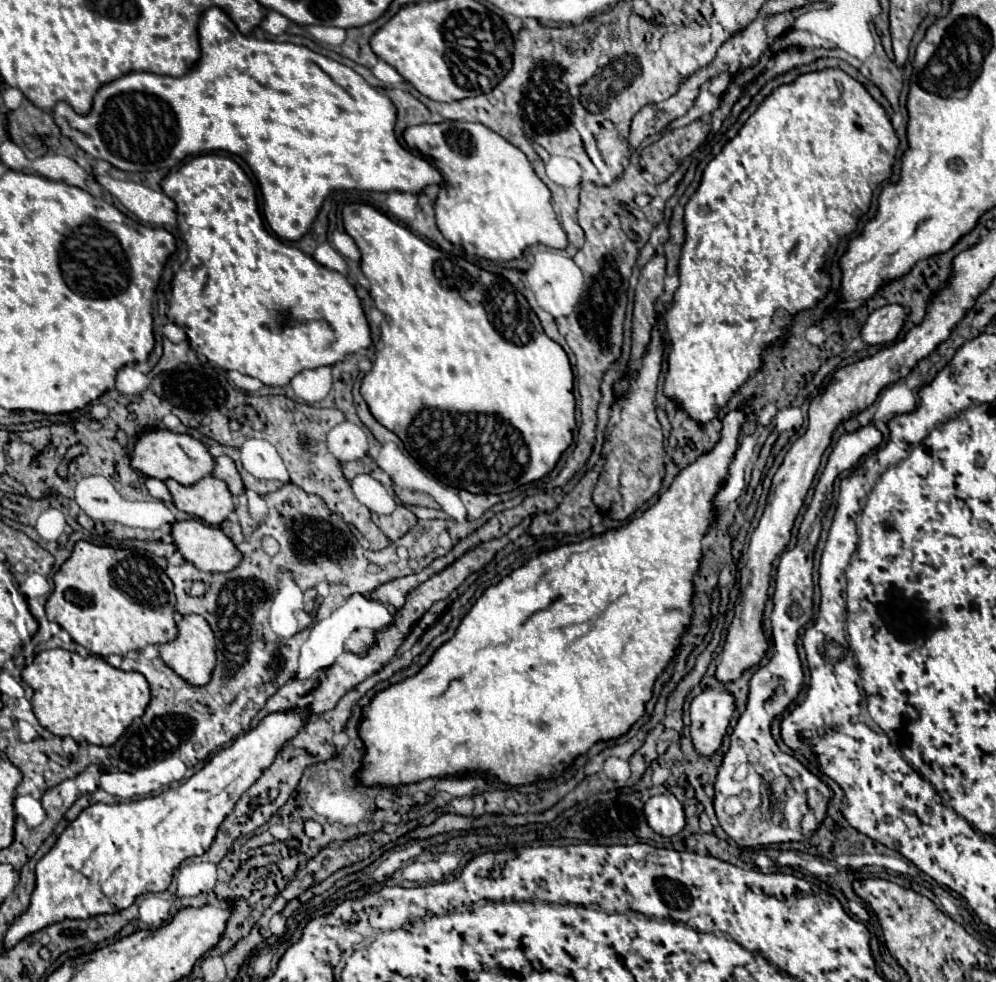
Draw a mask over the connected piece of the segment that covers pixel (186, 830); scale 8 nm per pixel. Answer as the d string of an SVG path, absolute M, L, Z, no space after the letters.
M293 706L287 710L267 714L257 728L241 734L229 748L219 750L199 772L187 782L161 792L159 796L141 798L127 804L93 804L85 808L59 836L55 846L37 864L37 886L31 896L31 906L25 916L13 922L13 928L5 934L5 946L13 946L25 936L65 918L87 918L97 914L113 914L129 908L139 894L163 892L169 888L173 872L187 858L201 856L215 838L215 832L223 818L233 810L239 796L271 766L285 742L293 740L309 720L307 706Z

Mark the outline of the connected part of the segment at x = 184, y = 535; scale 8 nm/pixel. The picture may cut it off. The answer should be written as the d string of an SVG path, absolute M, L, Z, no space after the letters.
M201 520L173 522L173 542L187 562L203 572L229 572L241 562L241 552L215 526Z

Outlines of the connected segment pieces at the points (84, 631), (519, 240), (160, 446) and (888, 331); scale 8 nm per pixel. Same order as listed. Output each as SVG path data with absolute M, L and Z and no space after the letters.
M79 540L73 554L53 576L55 590L45 604L47 618L65 628L71 638L95 656L125 656L135 650L143 650L147 644L165 644L177 638L175 614L175 592L173 582L161 566L153 562L151 556L111 546L95 546L91 542Z
M445 120L441 124L409 126L403 130L403 138L411 150L417 150L419 154L431 158L439 168L439 172L443 174L445 184L439 188L435 200L435 216L437 228L451 244L473 246L477 256L491 258L497 262L519 258L523 250L535 242L551 248L567 246L567 236L551 206L549 188L537 178L527 156L497 132L489 130L483 124Z
M143 428L135 436L135 446L131 450L131 468L139 470L145 476L167 480L173 478L183 486L189 486L213 470L213 456L207 452L207 446L195 440L189 434L177 434L171 430L157 430L157 428Z
M889 304L889 306L877 308L865 322L861 330L861 340L867 344L893 342L899 336L907 320L907 314L909 314L907 308L901 304Z

